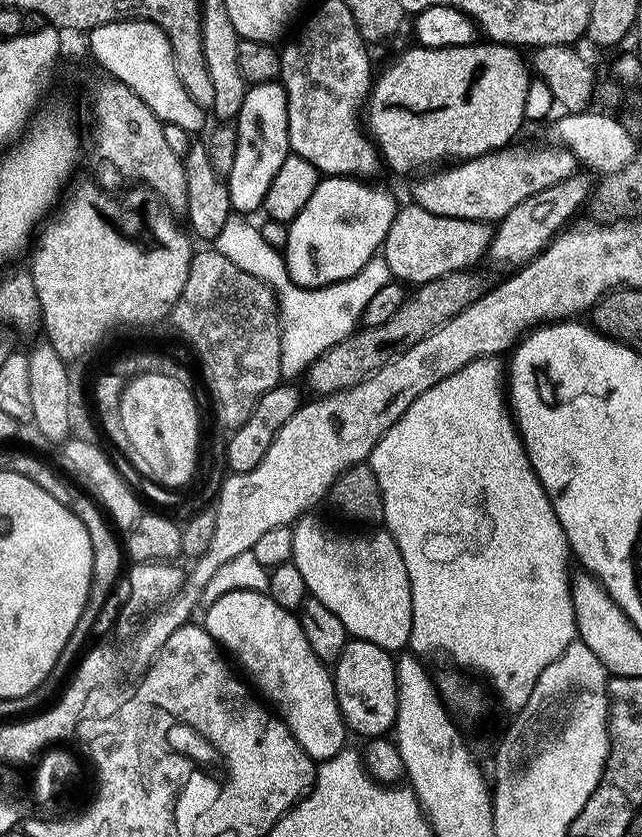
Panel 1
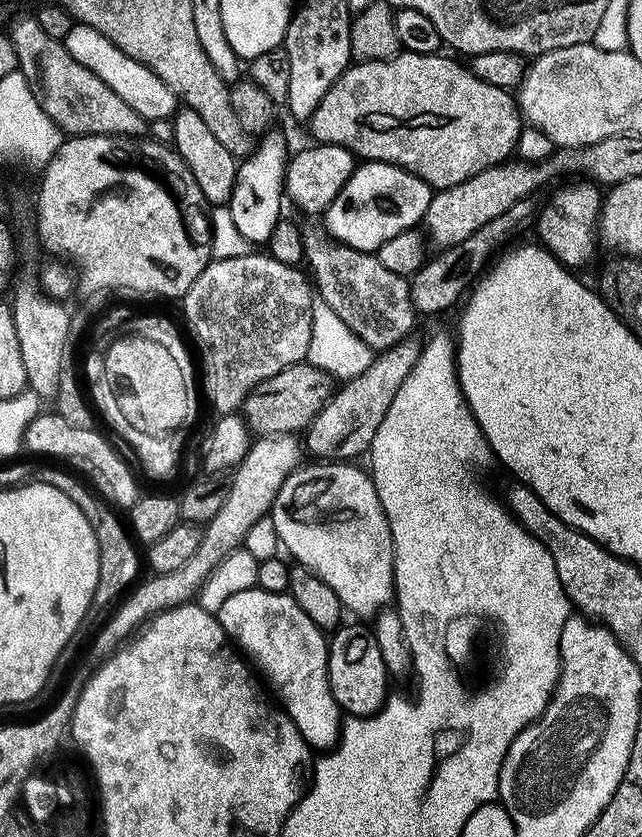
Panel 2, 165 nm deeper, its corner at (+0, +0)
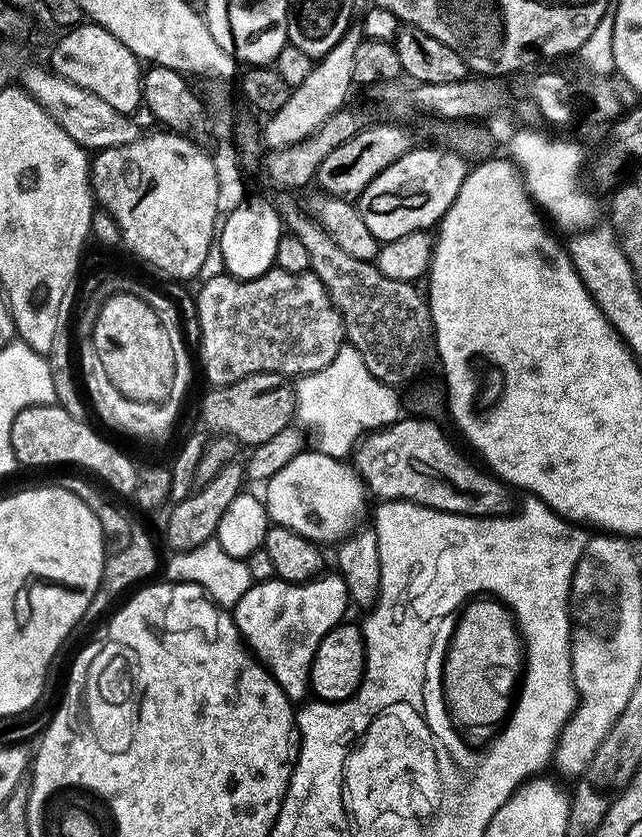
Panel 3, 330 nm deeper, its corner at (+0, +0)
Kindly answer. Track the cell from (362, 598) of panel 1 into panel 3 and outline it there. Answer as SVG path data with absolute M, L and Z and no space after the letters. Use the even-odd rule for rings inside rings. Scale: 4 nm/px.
M301 450L294 459L286 462L286 466L282 466L282 470L278 470L278 474L274 474L274 478L266 482L265 488L268 489L262 492L262 499L273 525L294 530L294 534L302 534L302 538L324 546L343 540L361 527L360 519L369 500L364 482L351 463L335 460L315 450Z

